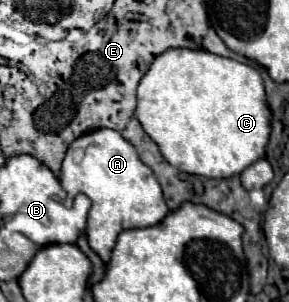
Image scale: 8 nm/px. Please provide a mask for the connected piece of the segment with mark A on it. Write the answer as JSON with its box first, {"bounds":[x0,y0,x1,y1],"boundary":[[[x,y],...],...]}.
{"bounds":[60,128,170,264],"boundary":[[[110,128],[82,134],[70,144],[62,162],[60,184],[70,198],[86,194],[92,200],[86,238],[90,248],[106,264],[122,230],[154,226],[170,212],[154,172],[140,162],[136,148]]]}

